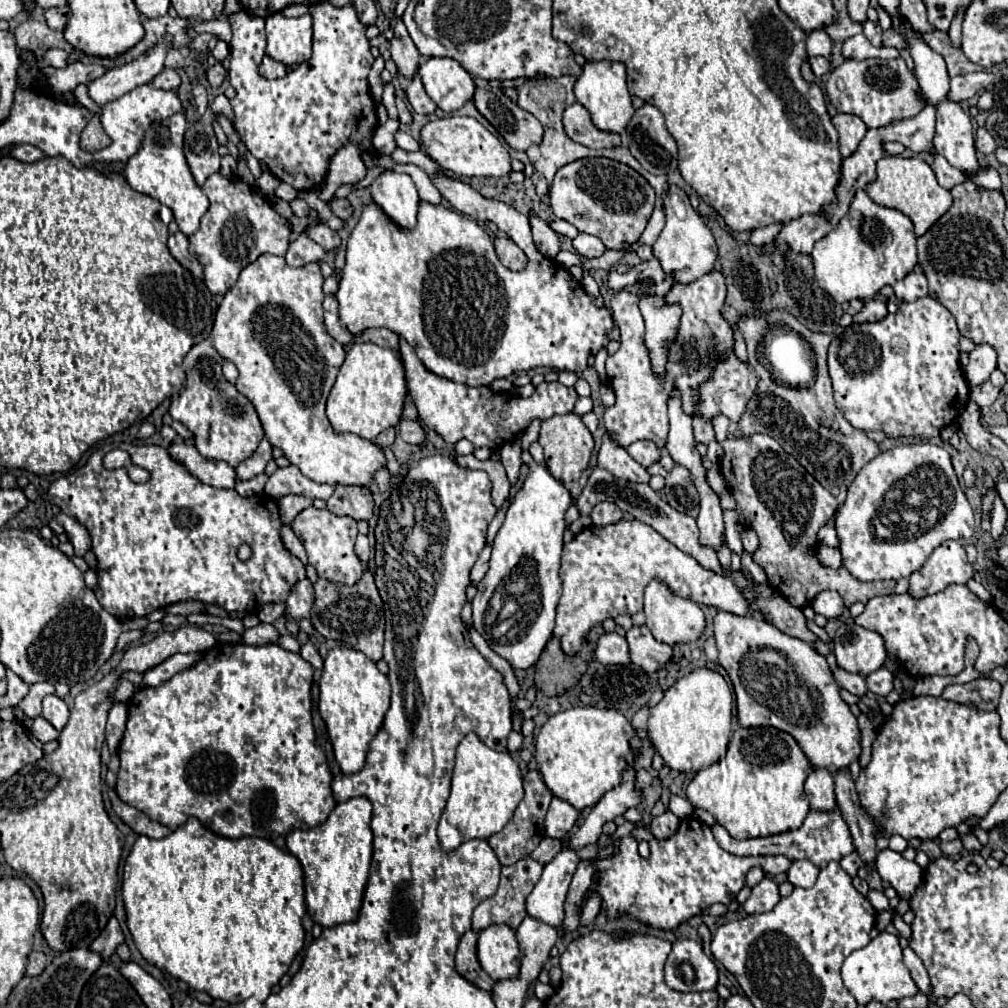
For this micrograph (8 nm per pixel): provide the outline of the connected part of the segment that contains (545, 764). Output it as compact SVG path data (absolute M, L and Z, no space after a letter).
M572 708L546 720L536 736L534 758L548 790L576 810L584 810L594 806L606 790L620 782L624 766L632 760L628 746L630 736L630 722L616 710Z

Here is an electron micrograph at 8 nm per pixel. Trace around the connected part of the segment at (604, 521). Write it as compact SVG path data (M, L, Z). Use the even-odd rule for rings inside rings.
M602 502L602 504L594 506L594 510L592 510L592 514L590 514L592 524L598 526L598 528L620 522L620 516L622 516L622 512L618 510L618 506L614 506L614 504L610 504L610 502Z

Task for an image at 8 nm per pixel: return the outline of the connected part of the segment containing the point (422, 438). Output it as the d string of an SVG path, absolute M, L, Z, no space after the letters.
M402 420L402 424L400 424L400 436L408 444L422 446L426 442L426 432L422 430L420 422L416 422L416 420Z

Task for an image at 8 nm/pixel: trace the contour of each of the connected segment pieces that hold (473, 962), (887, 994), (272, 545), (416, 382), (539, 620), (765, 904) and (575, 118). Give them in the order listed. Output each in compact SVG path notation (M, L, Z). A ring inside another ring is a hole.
M466 930L460 940L458 952L456 952L456 970L474 986L478 986L486 992L492 992L494 980L482 970L478 956L476 956L476 944L478 944L478 932Z
M880 932L874 940L870 940L868 946L852 952L844 964L842 964L842 980L846 988L852 992L858 1004L868 1004L872 1000L888 1002L888 1000L900 1000L906 996L918 994L918 986L914 986L914 980L910 978L908 968L902 960L902 946L896 934Z
M106 444L98 448L80 470L54 480L48 488L48 500L90 532L92 552L98 560L96 598L102 608L118 620L148 616L168 604L186 600L216 604L228 612L254 612L268 602L284 602L290 588L306 576L304 564L294 558L280 540L278 530L282 522L274 498L268 494L242 498L236 490L212 488L192 476L184 464L176 462L164 446ZM116 446L122 446L130 454L132 464L150 472L148 482L132 482L126 468L104 468L104 454ZM240 544L250 544L252 548L252 558L248 562L236 556Z
M400 338L400 356L406 368L406 384L408 394L418 408L420 422L432 430L436 430L448 444L456 444L460 438L468 438L474 446L490 446L498 448L508 440L520 436L528 424L538 418L546 420L556 414L568 414L574 410L578 394L574 388L566 388L560 382L542 382L536 386L530 398L520 398L512 394L496 394L488 386L466 386L430 372L422 360L416 356L414 348Z
M528 458L526 464L530 466L530 474L514 496L506 512L506 520L494 538L490 570L478 584L478 594L472 600L476 630L486 638L488 646L498 656L502 656L514 670L528 670L530 666L534 666L552 636L556 604L562 592L558 568L562 556L562 536L566 530L564 512L572 504L572 496L562 486L562 482L552 478L548 468L536 464L532 458Z
M764 878L760 884L752 888L752 896L744 902L746 914L762 914L770 912L780 902L778 884L770 878Z
M572 104L566 106L564 110L564 132L568 134L570 140L588 146L588 148L612 148L620 144L620 136L618 134L606 134L602 130L598 130L592 122L590 122L590 114L582 104Z

